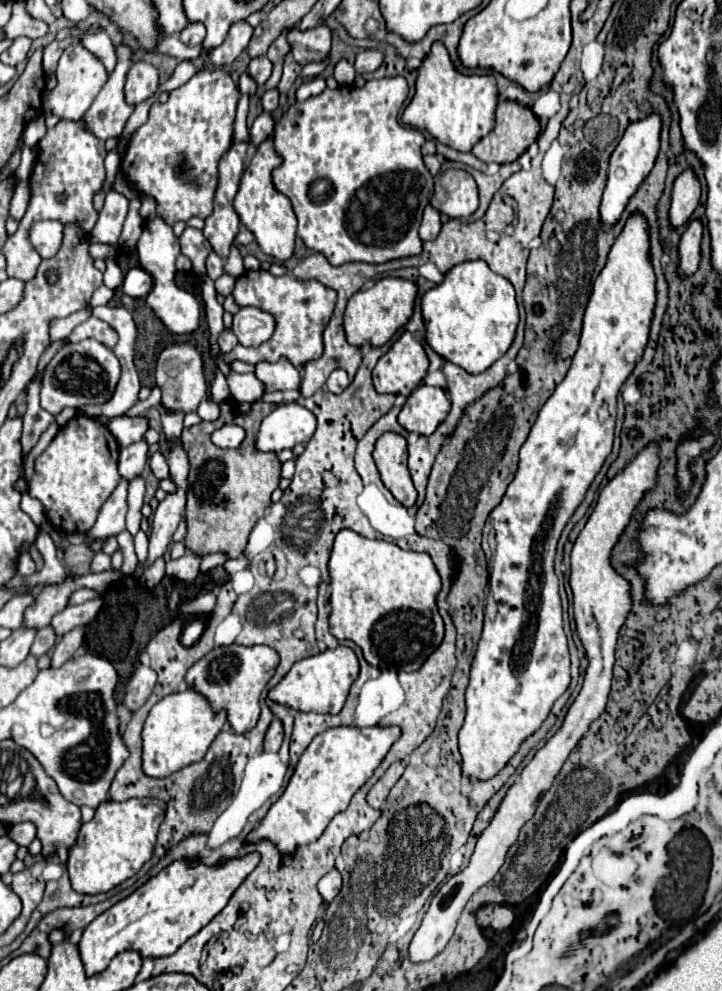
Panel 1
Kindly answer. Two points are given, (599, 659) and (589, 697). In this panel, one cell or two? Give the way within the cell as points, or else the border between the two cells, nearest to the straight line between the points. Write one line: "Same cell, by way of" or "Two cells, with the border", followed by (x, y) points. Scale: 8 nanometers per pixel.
Same cell, by way of (593, 678)

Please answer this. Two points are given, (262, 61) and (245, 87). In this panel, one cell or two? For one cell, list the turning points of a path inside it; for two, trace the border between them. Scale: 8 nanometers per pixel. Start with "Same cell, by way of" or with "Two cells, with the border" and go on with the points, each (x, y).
Two cells, with the border (247, 72), (254, 79), (254, 82), (256, 82), (260, 89)

